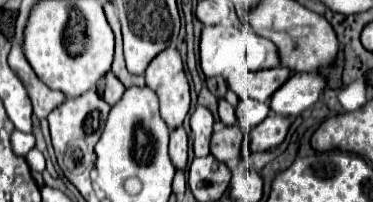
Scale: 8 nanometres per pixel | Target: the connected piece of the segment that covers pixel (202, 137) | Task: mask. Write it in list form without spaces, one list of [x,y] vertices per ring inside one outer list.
[[[196,107],[190,119],[192,135],[194,135],[194,155],[196,157],[206,157],[210,155],[210,139],[212,139],[212,125],[214,117],[206,107]]]

